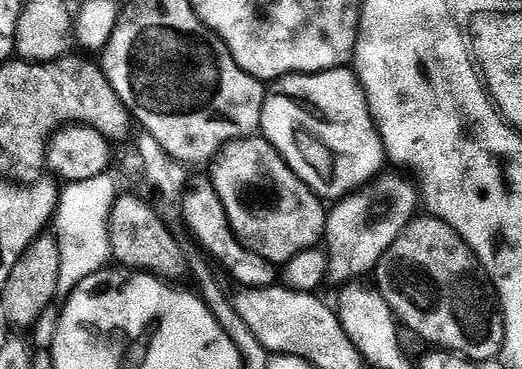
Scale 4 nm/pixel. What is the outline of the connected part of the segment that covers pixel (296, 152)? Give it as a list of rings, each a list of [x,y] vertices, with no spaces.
[[[336,68],[333,70],[320,70],[317,74],[286,74],[285,77],[276,79],[268,87],[265,103],[263,104],[263,112],[261,113],[260,133],[263,135],[264,141],[270,142],[272,146],[281,154],[281,158],[309,185],[309,188],[316,192],[322,199],[340,200],[349,195],[356,195],[384,166],[387,166],[387,155],[385,152],[385,144],[381,139],[381,133],[377,130],[377,123],[373,120],[373,113],[369,110],[368,96],[362,86],[359,78],[352,69]]]

